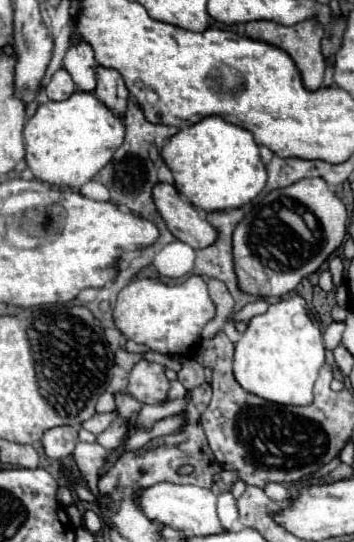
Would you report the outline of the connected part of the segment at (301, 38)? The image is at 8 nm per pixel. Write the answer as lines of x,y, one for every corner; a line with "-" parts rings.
307,19
301,21
297,25
285,27
279,25
275,21
251,21
245,25
245,35
253,37
255,41
265,41
269,45
277,45
279,49
285,49
285,53
289,53
289,57
293,57
293,63
297,65
303,85
305,89
313,89
317,91
323,83
323,73
325,73
325,57
321,53
321,37
323,37
323,27
319,21
315,19

